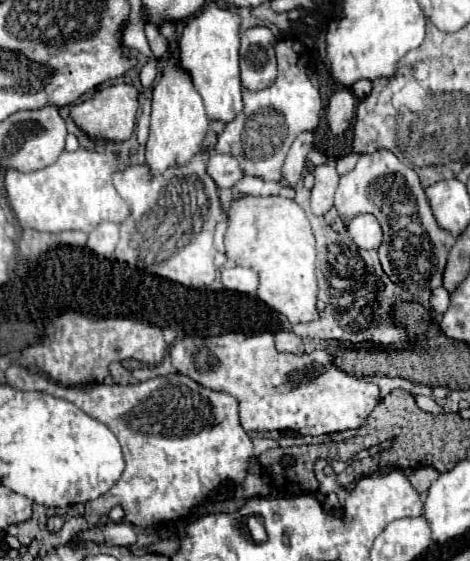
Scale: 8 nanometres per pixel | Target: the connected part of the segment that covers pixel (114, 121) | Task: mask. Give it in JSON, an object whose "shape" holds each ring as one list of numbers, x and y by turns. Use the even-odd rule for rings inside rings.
{"shape":[[115,84,105,90,95,92,89,100,81,102,71,110,71,118,75,124,87,132,91,138,107,138,107,140,127,140,135,132,135,120,139,110,139,90,133,84]]}

